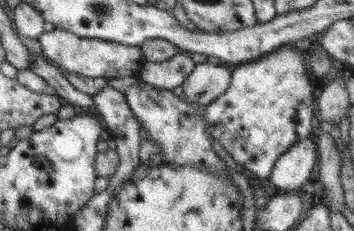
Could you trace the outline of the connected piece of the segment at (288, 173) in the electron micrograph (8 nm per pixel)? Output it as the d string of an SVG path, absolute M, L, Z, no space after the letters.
M303 138L279 156L268 180L277 192L298 191L308 183L317 161L317 145L314 138Z

